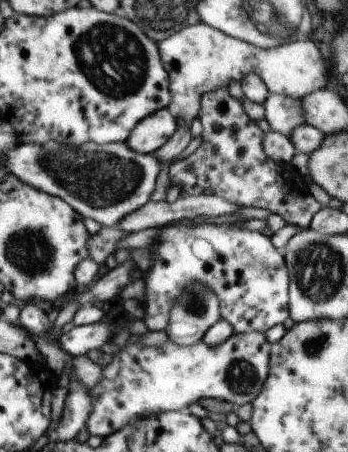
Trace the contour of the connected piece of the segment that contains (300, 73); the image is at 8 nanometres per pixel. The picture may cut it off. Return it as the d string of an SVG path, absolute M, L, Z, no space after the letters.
M197 23L185 26L169 36L160 43L162 63L169 71L171 79L171 96L174 97L173 103L179 106L176 119L183 120L187 124L187 128L191 128L191 124L195 118L198 118L198 112L201 110L201 98L206 92L211 90L219 90L219 88L228 88L231 82L240 82L243 76L247 74L257 74L264 80L265 86L273 92L273 94L281 94L283 96L291 96L291 98L303 98L311 92L321 90L328 84L329 76L325 80L325 64L323 58L317 50L317 46L311 40L295 40L288 42L277 48L269 48L269 50L261 50L253 44L233 38L221 30L217 30L205 23Z

